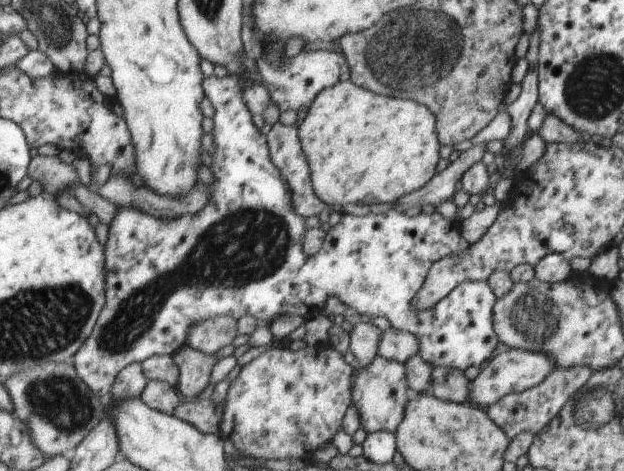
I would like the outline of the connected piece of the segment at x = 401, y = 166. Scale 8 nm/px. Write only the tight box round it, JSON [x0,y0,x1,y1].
[296,81,438,205]

